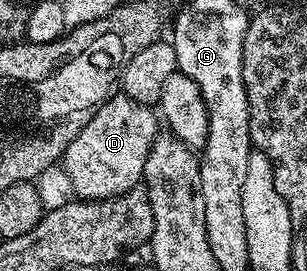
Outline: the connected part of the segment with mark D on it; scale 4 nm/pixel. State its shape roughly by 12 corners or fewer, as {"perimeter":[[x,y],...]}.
{"perimeter":[[121,92],[63,155],[86,202],[142,181],[158,115]]}

